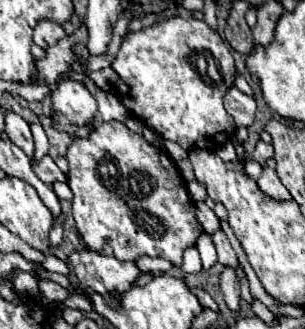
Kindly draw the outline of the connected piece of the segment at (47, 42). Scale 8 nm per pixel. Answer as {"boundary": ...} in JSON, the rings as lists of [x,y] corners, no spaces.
{"boundary":[[[42,20],[36,28],[34,28],[34,44],[38,44],[40,48],[52,46],[56,44],[60,38],[64,38],[66,32],[62,30],[60,24],[50,22],[50,20]]]}

